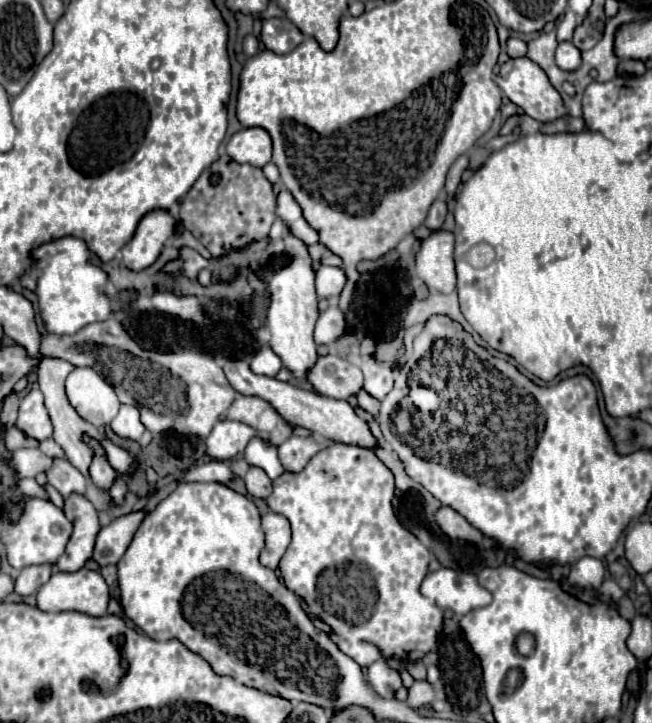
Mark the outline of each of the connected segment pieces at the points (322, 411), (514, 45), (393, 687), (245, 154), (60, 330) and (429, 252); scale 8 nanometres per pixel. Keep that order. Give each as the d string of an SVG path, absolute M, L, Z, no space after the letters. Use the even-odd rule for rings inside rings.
M228 360L224 364L224 374L228 378L228 382L232 384L232 388L240 394L246 396L258 396L268 400L276 412L290 422L292 426L302 426L308 428L314 434L324 436L326 440L334 440L334 442L344 442L344 444L360 444L366 448L372 448L376 444L376 438L370 434L368 424L356 416L354 408L346 402L346 400L334 400L334 398L326 398L316 394L314 390L290 384L290 382L280 382L276 378L268 378L268 376L258 376L250 370L246 360Z
M510 38L508 40L508 56L510 58L522 58L522 56L526 56L526 52L528 52L528 44L524 42L524 40L518 40L518 38Z
M384 658L376 660L370 668L368 668L368 680L374 688L374 692L382 698L394 698L398 688L402 686L402 680L400 680L400 674L392 668L386 666Z
M242 128L230 138L226 152L240 164L262 168L272 158L272 138L264 128Z
M60 238L48 244L42 244L34 258L38 258L34 270L38 272L38 304L44 326L54 334L74 334L86 324L102 322L112 316L108 298L104 294L104 286L108 284L106 274L90 262L90 252L82 240L76 238Z
M436 230L422 240L416 256L416 272L430 290L450 294L456 290L454 272L454 234Z

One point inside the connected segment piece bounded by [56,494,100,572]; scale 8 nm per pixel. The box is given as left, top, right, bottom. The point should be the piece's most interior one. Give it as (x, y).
(80, 512)

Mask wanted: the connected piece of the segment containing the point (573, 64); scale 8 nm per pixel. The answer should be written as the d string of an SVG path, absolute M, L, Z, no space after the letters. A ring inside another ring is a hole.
M560 42L556 48L556 64L562 70L576 70L580 66L580 50L572 42Z

